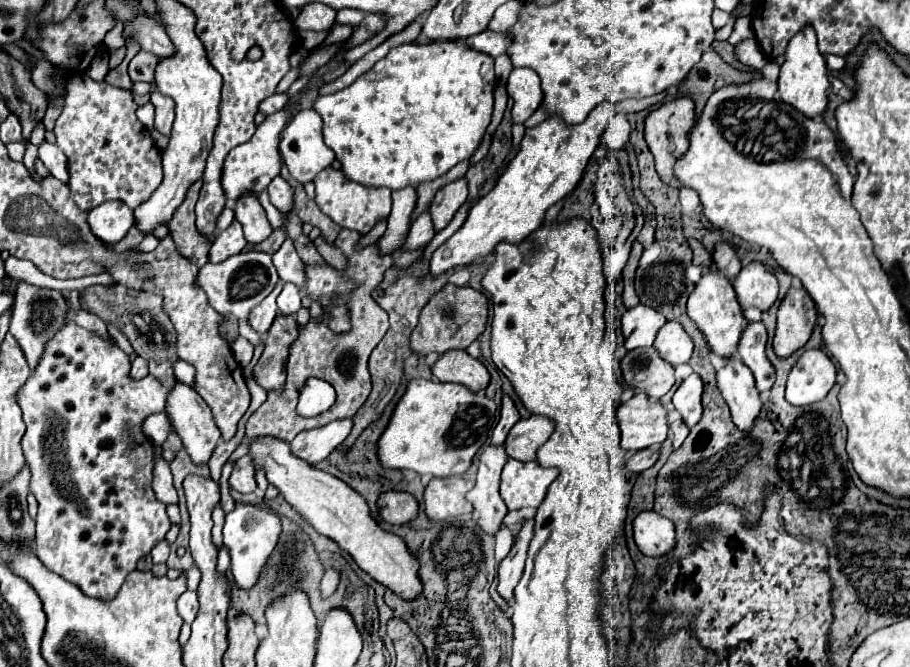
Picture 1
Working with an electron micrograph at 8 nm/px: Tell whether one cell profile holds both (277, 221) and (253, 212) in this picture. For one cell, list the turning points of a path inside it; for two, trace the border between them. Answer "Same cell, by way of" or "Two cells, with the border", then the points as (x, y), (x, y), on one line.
Two cells, with the border (257, 196), (262, 207), (265, 209), (268, 221), (271, 223), (271, 226), (274, 229)

